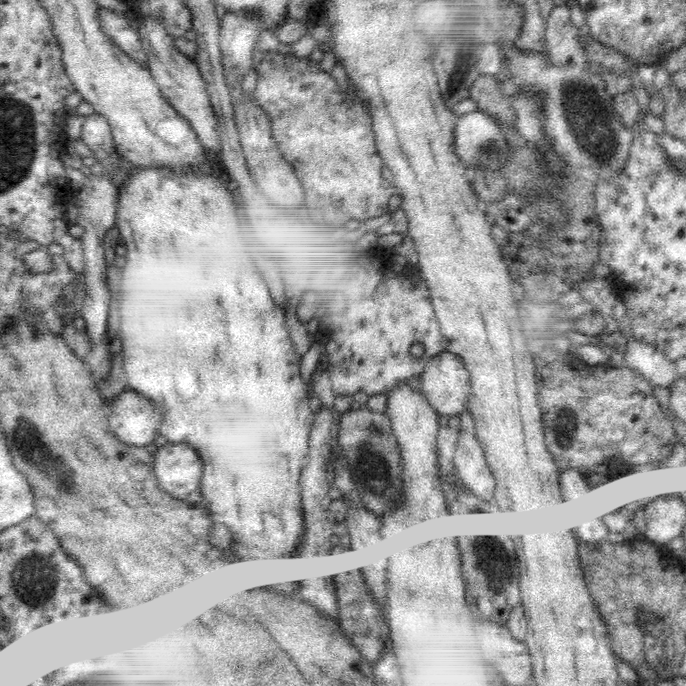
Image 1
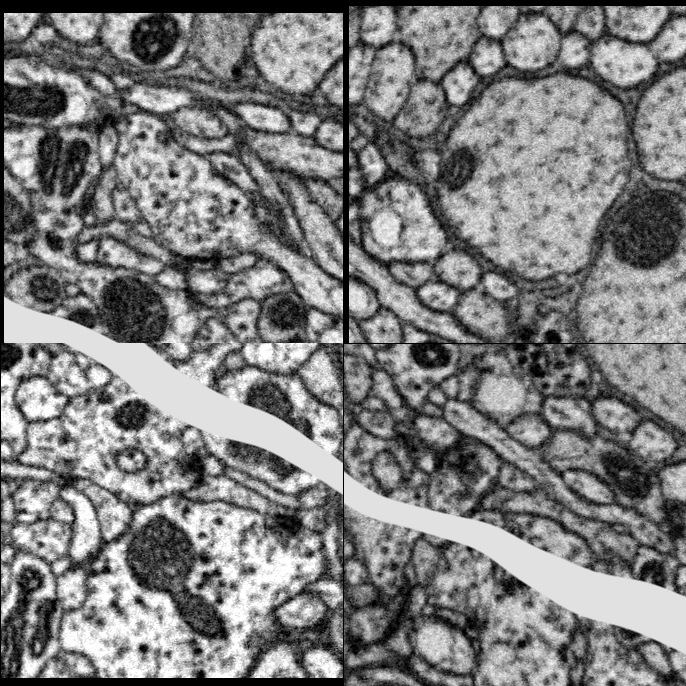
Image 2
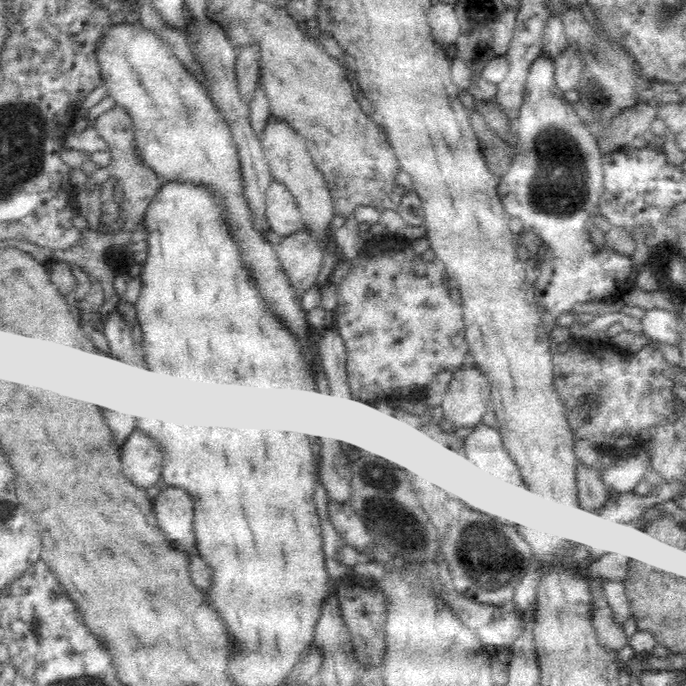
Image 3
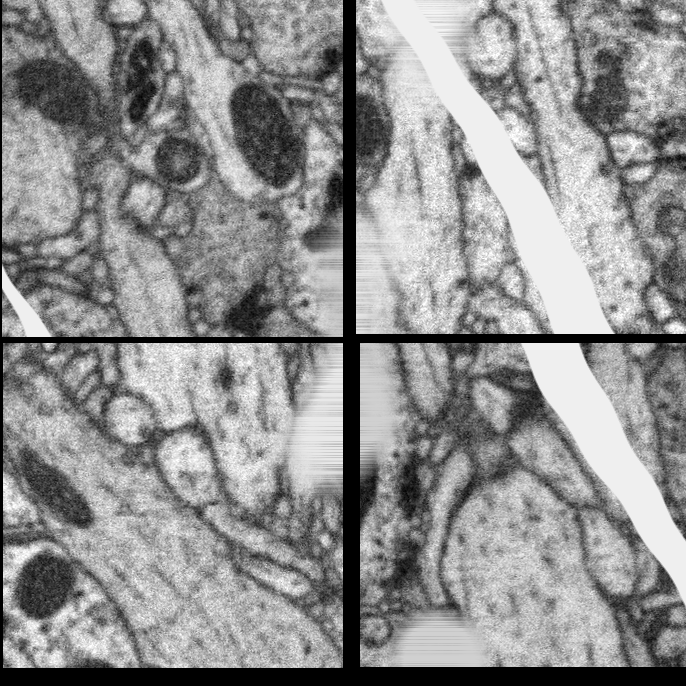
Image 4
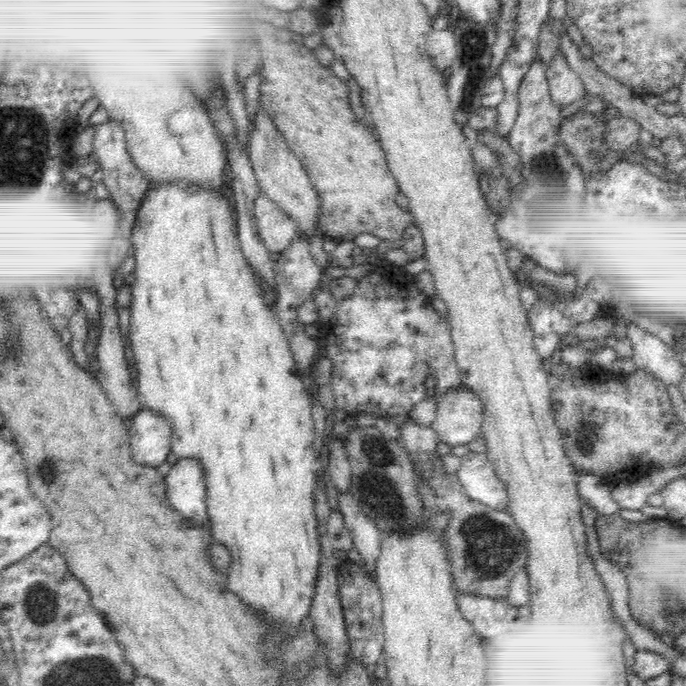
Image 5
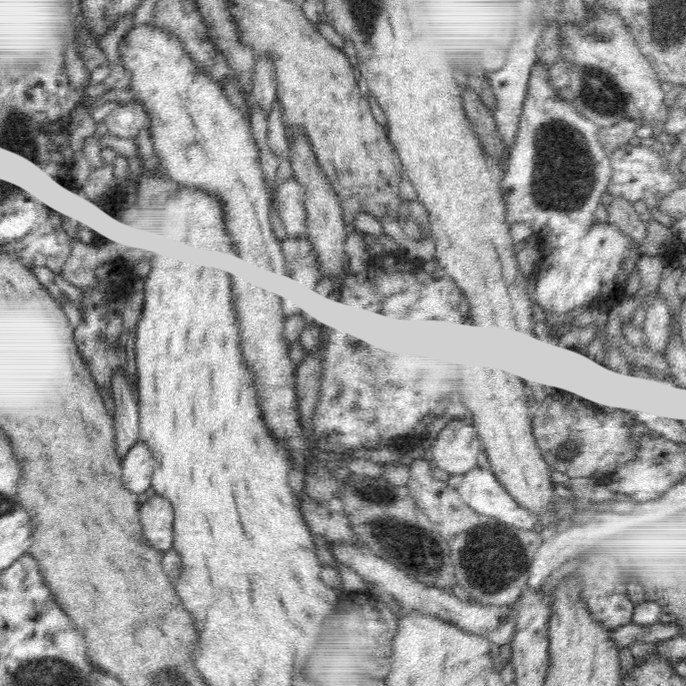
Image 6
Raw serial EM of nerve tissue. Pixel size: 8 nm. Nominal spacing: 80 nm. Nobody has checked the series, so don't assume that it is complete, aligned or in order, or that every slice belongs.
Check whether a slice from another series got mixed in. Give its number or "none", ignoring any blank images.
2

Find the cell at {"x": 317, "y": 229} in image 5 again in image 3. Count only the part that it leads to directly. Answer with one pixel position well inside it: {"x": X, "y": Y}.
{"x": 290, "y": 160}

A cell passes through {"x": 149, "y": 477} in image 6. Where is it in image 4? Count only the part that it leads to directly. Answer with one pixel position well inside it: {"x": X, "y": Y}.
{"x": 130, "y": 420}

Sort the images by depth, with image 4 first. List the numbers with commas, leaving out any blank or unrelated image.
4, 1, 5, 3, 6

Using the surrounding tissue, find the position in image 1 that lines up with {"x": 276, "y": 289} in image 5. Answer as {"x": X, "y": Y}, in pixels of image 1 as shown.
{"x": 277, "y": 286}

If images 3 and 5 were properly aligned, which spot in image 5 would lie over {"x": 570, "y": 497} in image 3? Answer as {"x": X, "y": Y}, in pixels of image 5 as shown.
{"x": 568, "y": 512}

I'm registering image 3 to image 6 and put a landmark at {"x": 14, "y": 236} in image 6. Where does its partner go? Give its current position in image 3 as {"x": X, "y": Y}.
{"x": 19, "y": 216}

